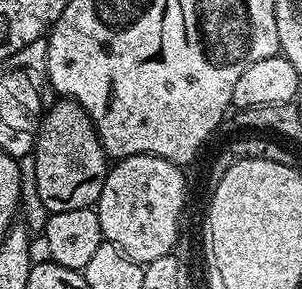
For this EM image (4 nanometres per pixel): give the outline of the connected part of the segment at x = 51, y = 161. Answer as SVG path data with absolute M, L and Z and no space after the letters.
M56 99L52 106L47 106L46 112L39 120L36 133L34 160L36 159L36 197L45 205L48 213L58 211L78 211L95 206L102 195L102 183L110 168L110 158L104 152L100 137L96 134L90 115L77 101Z

